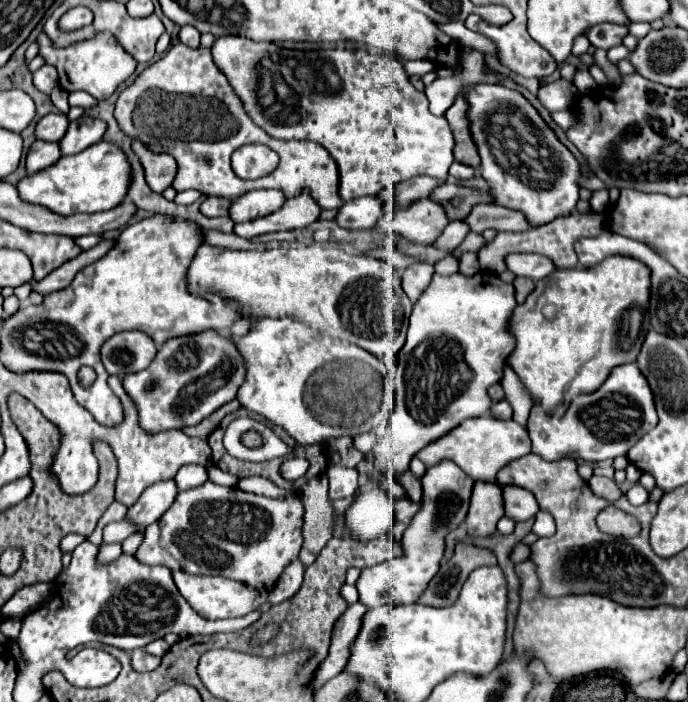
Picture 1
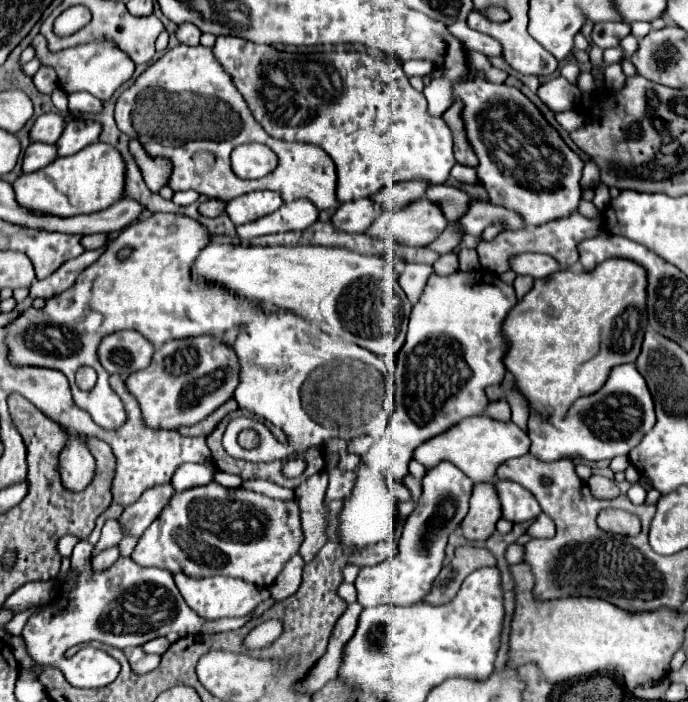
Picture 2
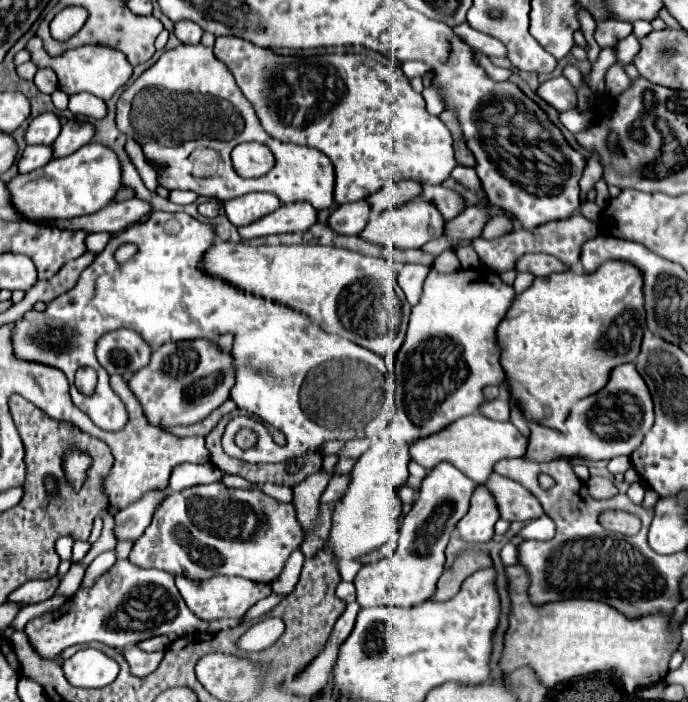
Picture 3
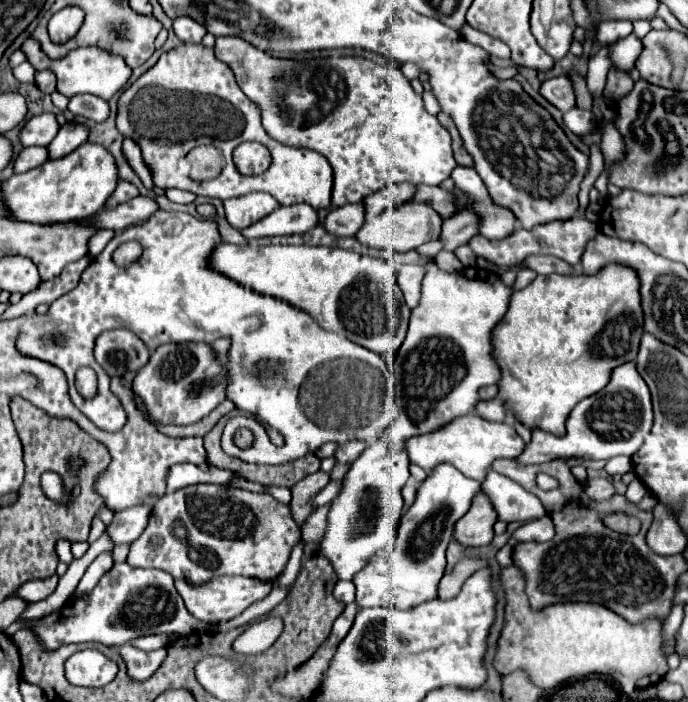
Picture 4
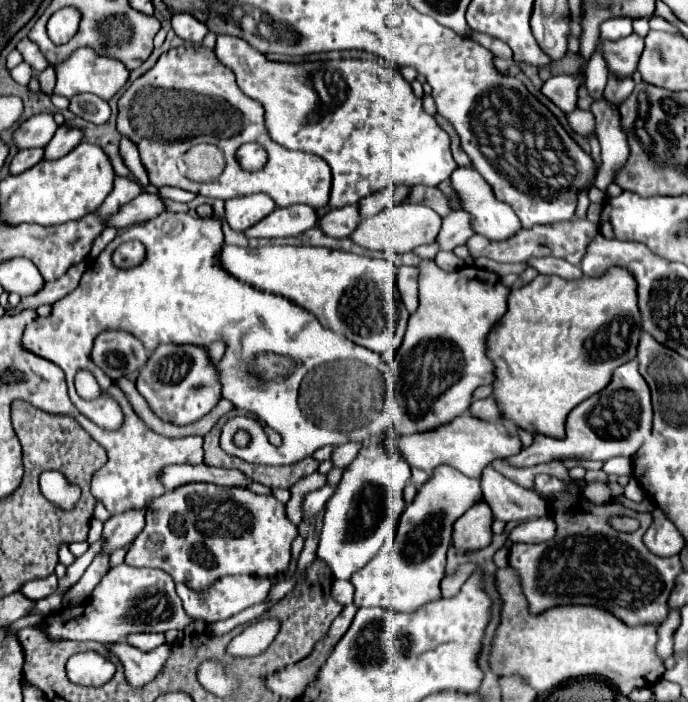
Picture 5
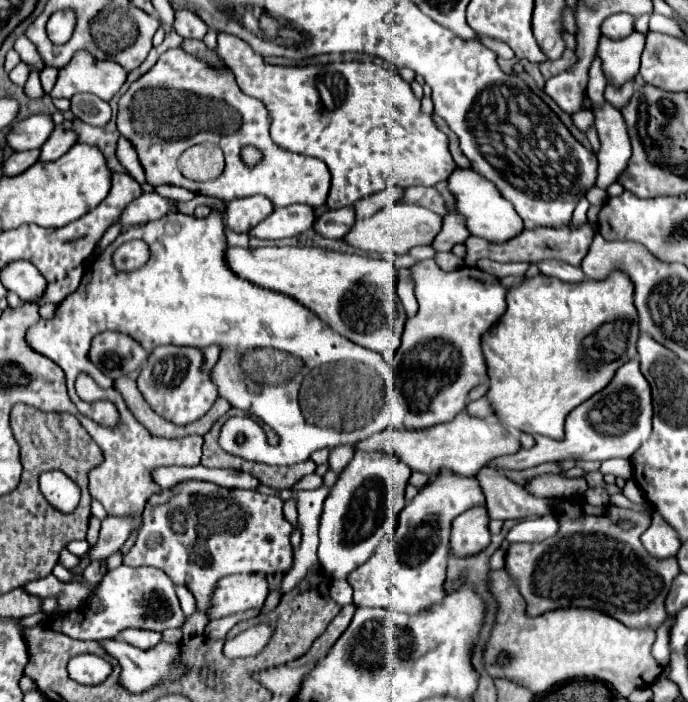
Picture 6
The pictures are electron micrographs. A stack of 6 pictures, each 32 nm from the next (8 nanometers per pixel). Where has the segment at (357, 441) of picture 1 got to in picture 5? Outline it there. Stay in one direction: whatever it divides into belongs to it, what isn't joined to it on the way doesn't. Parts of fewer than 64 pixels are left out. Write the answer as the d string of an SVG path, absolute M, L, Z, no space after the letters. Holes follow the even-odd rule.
M348 442L348 444L342 444L342 446L336 446L334 452L332 452L332 464L334 468L346 468L358 454L360 450L360 444L354 444L354 442Z

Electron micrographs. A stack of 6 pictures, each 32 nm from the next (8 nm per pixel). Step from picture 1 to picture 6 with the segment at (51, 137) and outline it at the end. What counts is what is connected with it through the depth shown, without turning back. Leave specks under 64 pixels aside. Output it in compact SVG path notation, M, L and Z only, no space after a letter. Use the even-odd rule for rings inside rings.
M44 114L28 116L12 124L10 132L6 134L6 146L12 148L14 152L40 148L40 144L44 144L44 140L50 136L52 130L54 130L54 122L50 116Z

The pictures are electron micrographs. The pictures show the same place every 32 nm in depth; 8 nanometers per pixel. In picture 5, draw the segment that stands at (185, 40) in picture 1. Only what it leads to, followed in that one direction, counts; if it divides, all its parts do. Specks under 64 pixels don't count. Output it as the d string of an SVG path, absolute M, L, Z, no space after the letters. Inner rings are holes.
M178 12L172 16L174 32L186 42L202 42L208 28L188 12Z

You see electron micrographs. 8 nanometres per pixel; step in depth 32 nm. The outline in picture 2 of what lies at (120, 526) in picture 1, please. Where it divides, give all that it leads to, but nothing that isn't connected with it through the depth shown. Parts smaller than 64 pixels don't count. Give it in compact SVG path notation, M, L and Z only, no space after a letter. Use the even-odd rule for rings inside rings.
M106 520L104 528L102 528L102 536L100 540L96 542L94 550L92 550L92 556L96 556L100 550L106 550L110 546L116 546L120 540L122 540L122 530L120 530L120 524L116 520Z

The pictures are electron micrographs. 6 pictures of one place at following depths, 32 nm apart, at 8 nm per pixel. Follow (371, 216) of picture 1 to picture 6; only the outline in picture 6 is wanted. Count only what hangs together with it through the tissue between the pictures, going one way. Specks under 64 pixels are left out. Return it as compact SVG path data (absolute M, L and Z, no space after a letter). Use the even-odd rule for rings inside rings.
M340 208L340 210L328 210L314 222L314 230L324 238L344 238L344 232L352 228L354 224L352 208Z

